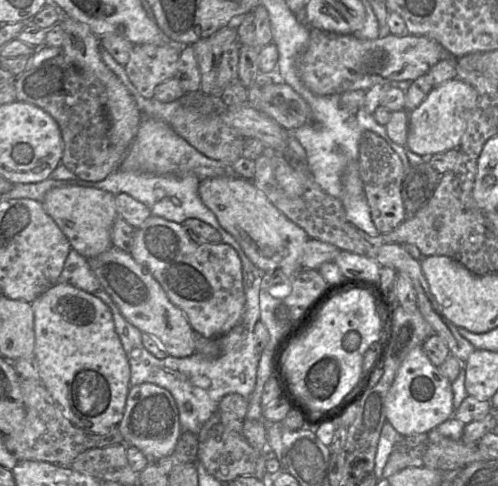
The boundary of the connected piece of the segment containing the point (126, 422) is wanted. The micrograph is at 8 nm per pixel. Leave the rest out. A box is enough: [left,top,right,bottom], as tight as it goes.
[117,382,181,464]

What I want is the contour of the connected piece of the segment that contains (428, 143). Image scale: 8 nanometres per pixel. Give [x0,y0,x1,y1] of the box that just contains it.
[406,79,478,159]

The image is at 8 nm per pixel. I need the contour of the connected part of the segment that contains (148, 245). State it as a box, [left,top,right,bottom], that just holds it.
[130,215,246,338]

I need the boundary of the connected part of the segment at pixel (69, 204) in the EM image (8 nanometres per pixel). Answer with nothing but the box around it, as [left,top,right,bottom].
[42,184,118,259]

